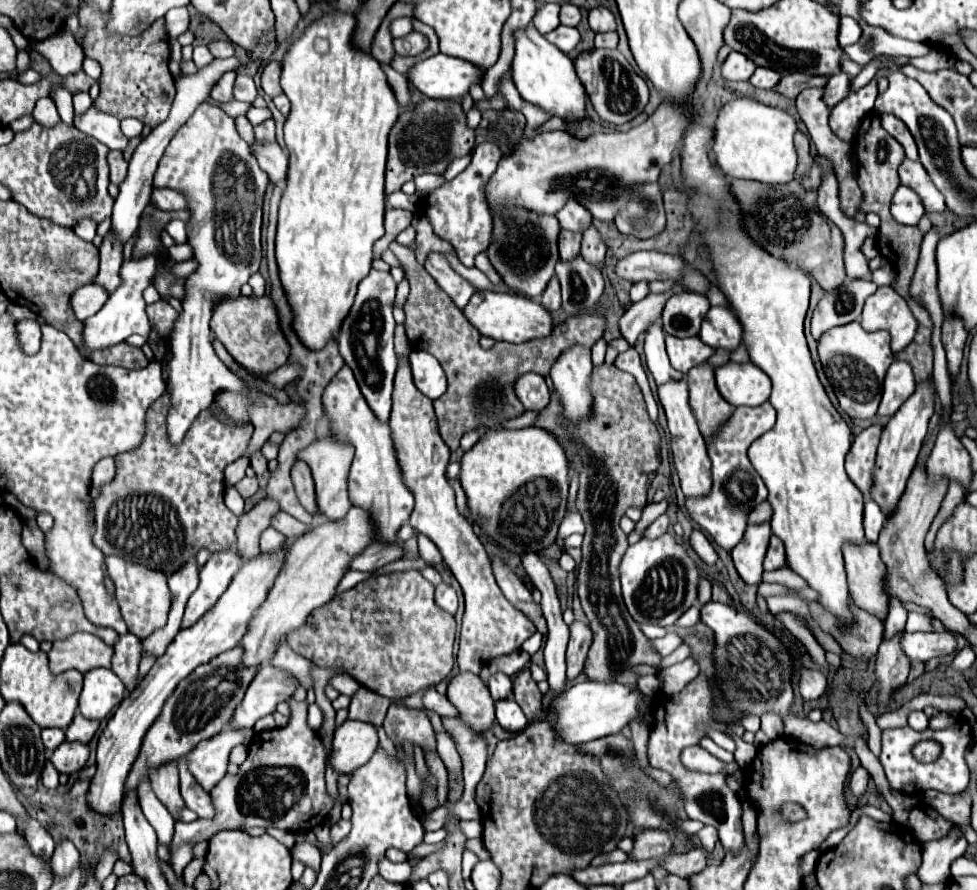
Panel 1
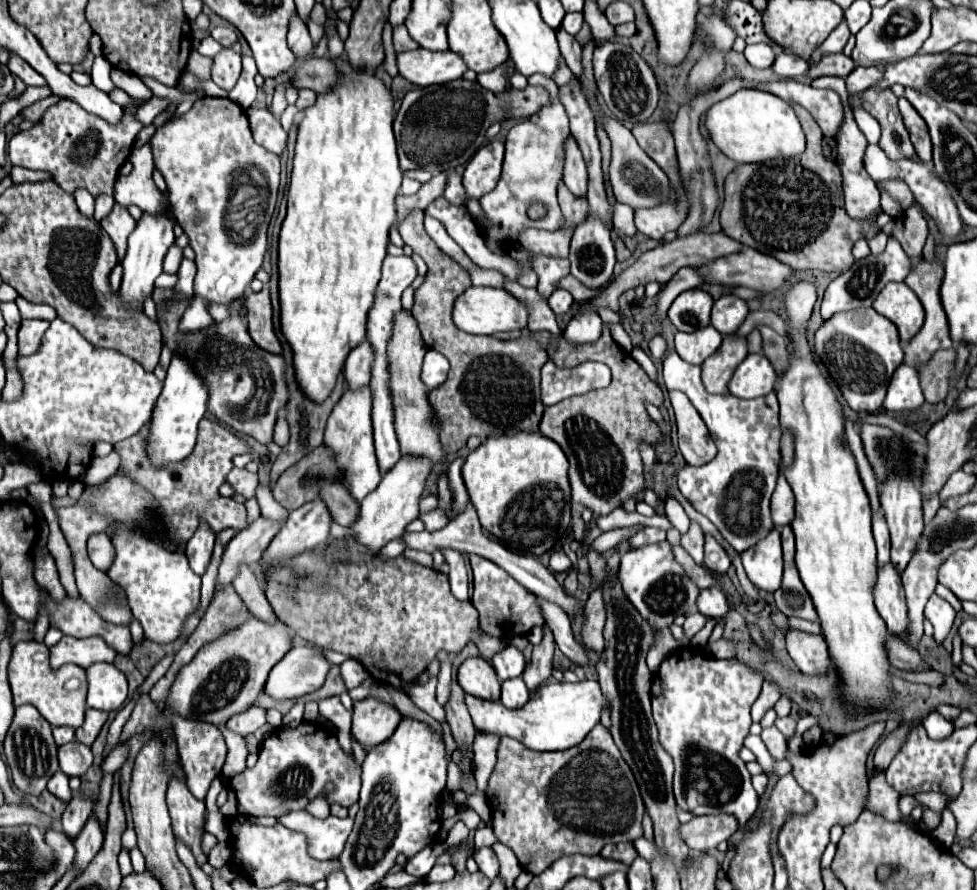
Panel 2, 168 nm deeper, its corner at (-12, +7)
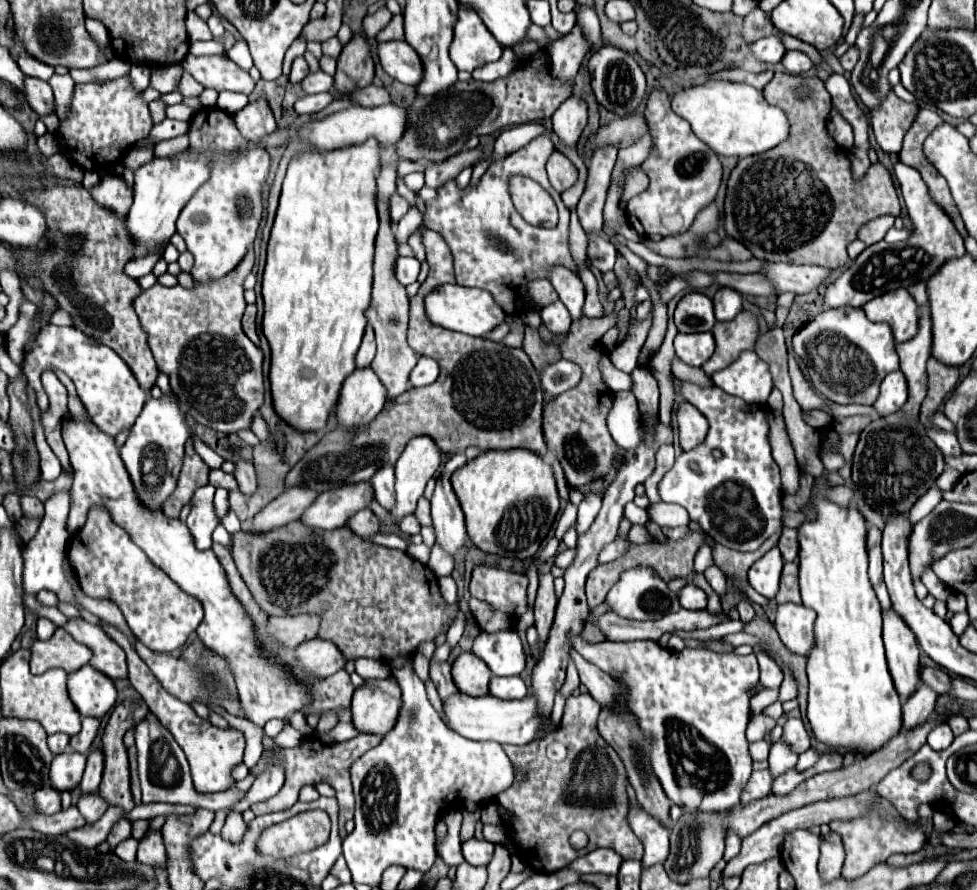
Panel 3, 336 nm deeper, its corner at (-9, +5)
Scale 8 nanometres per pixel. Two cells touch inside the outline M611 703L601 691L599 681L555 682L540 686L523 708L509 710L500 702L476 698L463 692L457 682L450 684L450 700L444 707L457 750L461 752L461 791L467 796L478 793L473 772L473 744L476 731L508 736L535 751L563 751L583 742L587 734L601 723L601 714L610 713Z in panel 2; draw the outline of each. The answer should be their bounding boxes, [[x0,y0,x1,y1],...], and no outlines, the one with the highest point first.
[[464,681,611,751],[444,682,478,796]]

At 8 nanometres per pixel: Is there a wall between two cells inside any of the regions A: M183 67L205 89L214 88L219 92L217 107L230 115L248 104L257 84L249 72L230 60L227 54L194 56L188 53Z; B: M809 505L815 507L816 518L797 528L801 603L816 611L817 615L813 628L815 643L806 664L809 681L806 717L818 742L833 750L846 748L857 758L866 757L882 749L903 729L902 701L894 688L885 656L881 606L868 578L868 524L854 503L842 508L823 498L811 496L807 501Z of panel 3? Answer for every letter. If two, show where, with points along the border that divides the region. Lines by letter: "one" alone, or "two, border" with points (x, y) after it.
A: two, border (219, 92), (231, 90), (246, 93), (250, 96)
B: one

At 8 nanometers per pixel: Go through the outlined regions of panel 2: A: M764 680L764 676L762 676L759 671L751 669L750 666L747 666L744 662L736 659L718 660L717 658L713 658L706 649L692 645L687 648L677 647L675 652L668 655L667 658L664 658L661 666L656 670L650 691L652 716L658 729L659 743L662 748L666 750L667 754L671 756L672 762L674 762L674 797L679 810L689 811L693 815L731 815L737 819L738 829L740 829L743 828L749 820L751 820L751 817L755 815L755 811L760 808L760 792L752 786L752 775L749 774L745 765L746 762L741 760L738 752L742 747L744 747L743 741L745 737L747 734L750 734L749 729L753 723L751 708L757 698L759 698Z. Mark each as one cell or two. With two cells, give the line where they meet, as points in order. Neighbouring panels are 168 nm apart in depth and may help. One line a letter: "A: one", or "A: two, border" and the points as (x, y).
A: one

